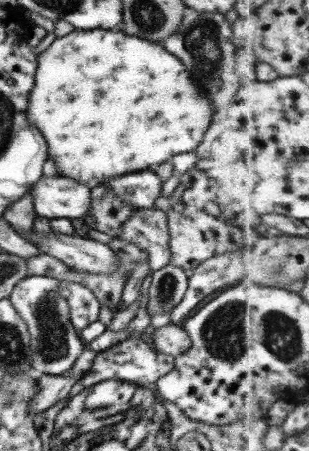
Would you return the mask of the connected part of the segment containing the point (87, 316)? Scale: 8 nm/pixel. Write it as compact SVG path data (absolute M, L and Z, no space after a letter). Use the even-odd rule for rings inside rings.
M60 281L59 293L70 307L70 322L79 333L97 321L99 317L100 303L95 294L84 284Z

